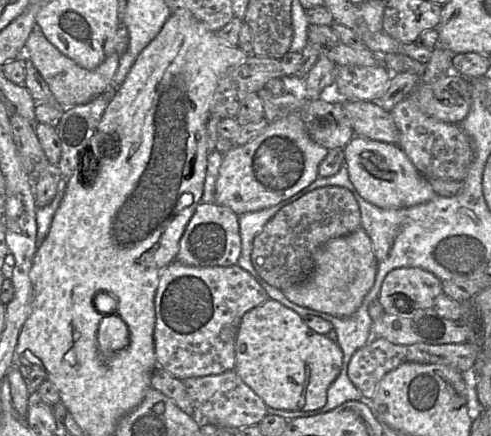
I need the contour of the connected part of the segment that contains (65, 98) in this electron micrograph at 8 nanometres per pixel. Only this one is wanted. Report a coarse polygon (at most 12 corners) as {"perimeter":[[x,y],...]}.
{"perimeter":[[36,27],[25,43],[61,108],[96,98],[111,86],[120,55],[87,70]]}

